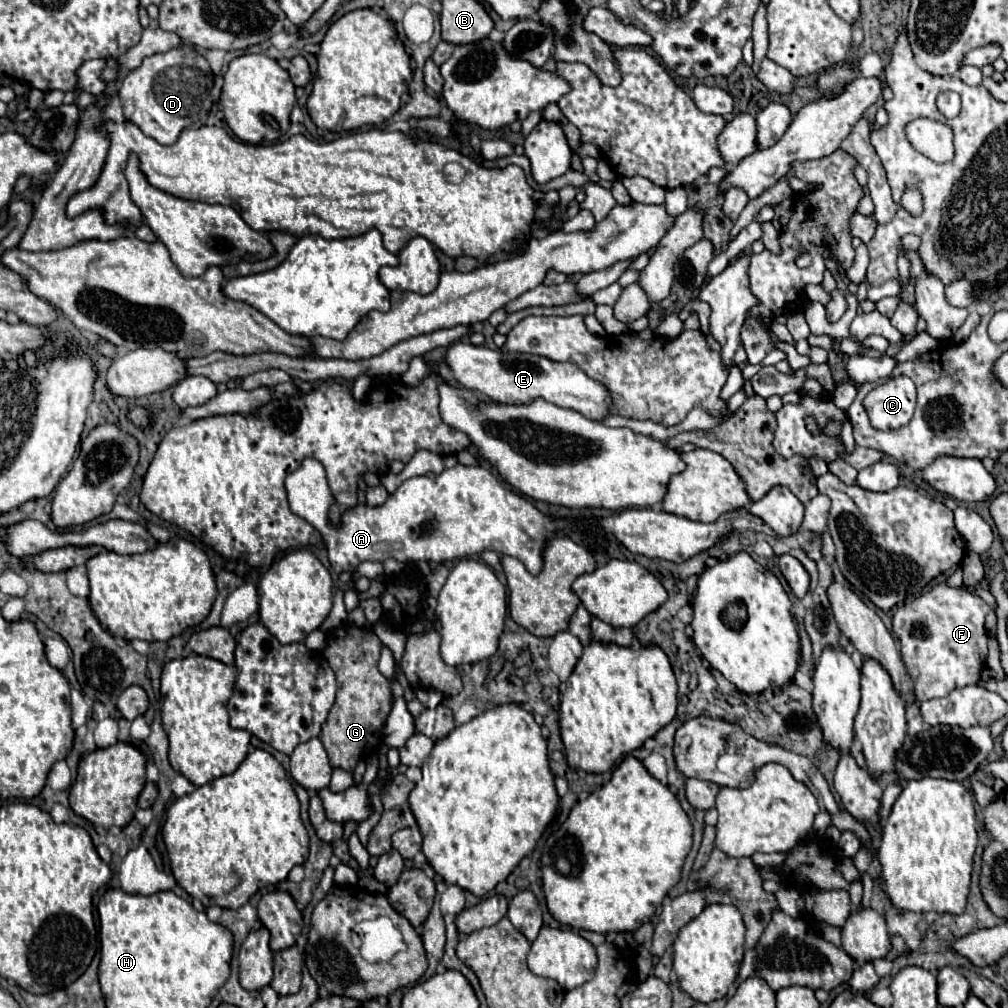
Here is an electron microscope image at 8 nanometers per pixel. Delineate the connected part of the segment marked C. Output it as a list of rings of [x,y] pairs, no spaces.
[[[893,377],[875,387],[865,399],[863,407],[869,421],[879,431],[893,431],[905,427],[915,411],[915,385],[909,377]]]

